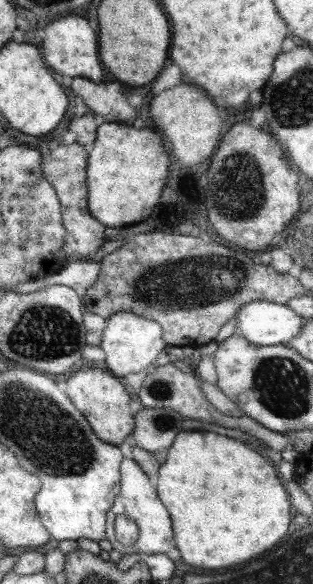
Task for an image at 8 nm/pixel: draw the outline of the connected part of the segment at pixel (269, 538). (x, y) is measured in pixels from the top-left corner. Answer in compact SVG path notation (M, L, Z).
M183 430L158 471L160 497L177 524L177 548L189 566L225 568L275 546L289 530L291 502L275 468L261 454L226 435Z

